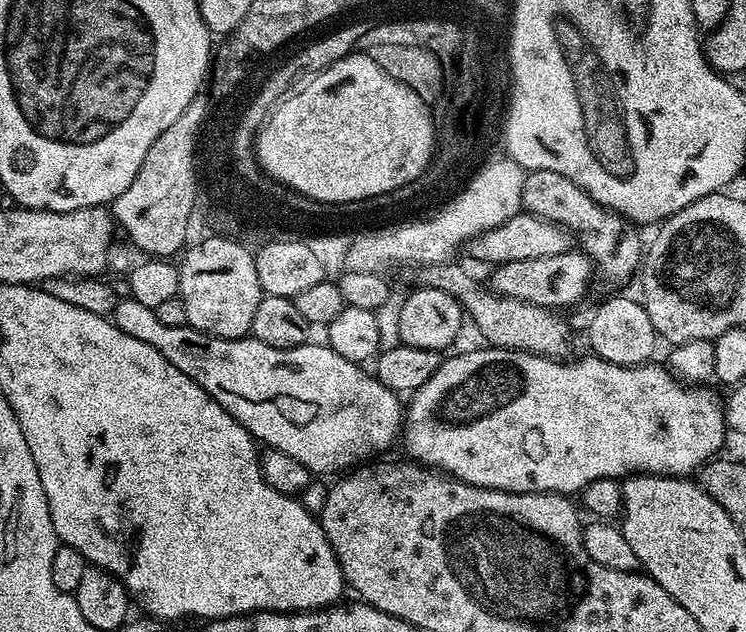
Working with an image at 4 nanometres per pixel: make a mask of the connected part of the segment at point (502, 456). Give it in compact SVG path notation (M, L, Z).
M483 346L484 348L476 348L473 352L460 352L457 356L441 359L438 370L434 370L434 374L420 387L417 392L411 393L412 400L402 412L402 440L404 436L404 448L409 452L411 459L421 466L427 466L433 470L439 470L441 473L450 474L452 479L460 480L464 484L473 484L479 488L493 488L499 492L558 492L561 494L583 493L584 487L590 482L594 482L598 478L627 478L637 474L645 476L679 476L687 477L689 474L695 473L697 469L708 463L717 455L716 452L724 444L724 436L726 437L726 425L724 423L724 406L721 397L716 397L714 393L708 389L708 386L689 386L683 379L677 378L665 365L656 364L657 362L649 362L646 364L635 364L629 368L618 366L614 362L606 362L602 357L595 354L587 354L581 360L568 360L563 364L563 359L553 358L551 356L540 356L537 352L519 352L513 348L493 348L491 346Z

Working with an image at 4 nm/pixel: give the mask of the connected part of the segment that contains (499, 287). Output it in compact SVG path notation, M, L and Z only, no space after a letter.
M574 250L551 254L549 257L508 261L505 264L495 265L491 271L490 288L497 296L553 310L561 310L562 307L566 308L576 303L588 286L591 272L594 272L589 257Z

